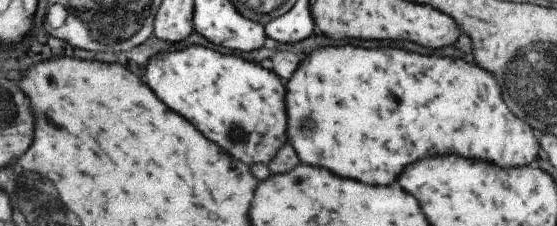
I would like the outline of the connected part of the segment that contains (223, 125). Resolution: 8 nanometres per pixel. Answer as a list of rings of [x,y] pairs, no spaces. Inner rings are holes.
[[[193,45],[149,58],[143,78],[157,100],[185,116],[223,152],[243,164],[267,164],[287,134],[281,80],[274,72],[261,68],[239,56]]]

